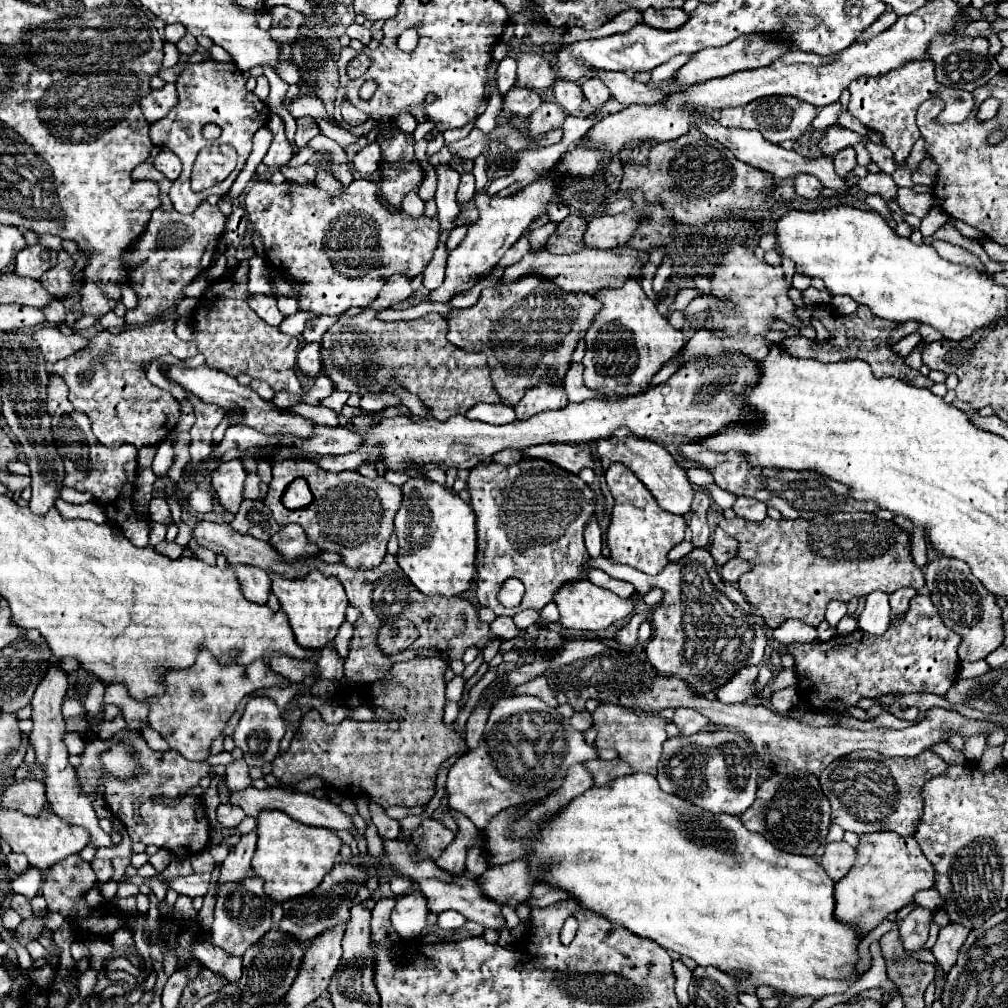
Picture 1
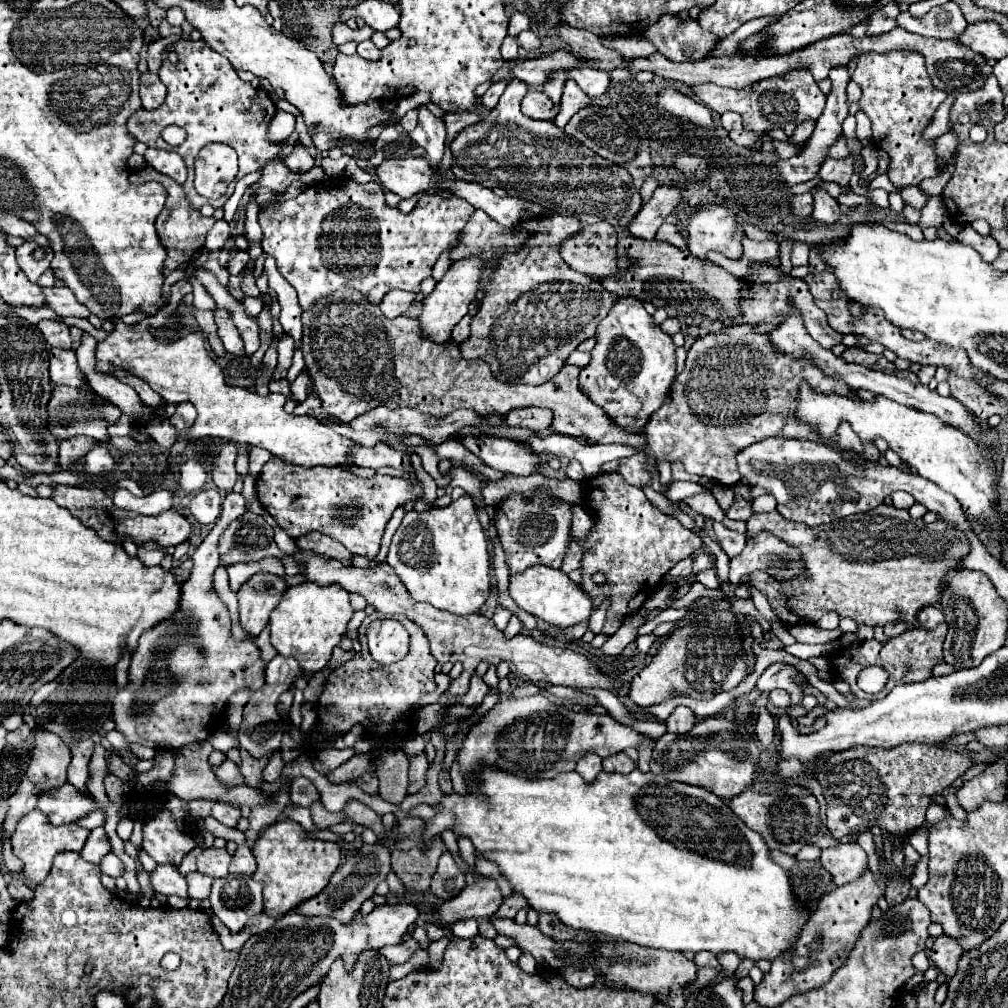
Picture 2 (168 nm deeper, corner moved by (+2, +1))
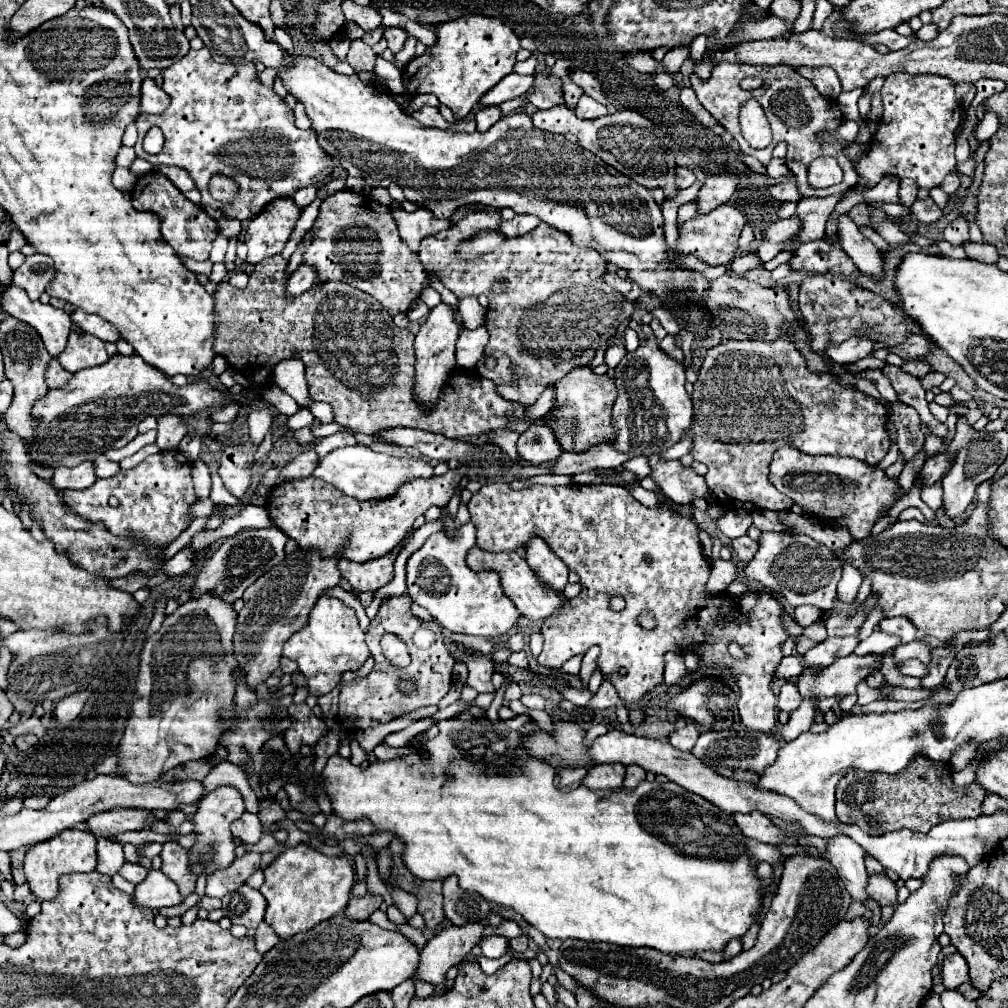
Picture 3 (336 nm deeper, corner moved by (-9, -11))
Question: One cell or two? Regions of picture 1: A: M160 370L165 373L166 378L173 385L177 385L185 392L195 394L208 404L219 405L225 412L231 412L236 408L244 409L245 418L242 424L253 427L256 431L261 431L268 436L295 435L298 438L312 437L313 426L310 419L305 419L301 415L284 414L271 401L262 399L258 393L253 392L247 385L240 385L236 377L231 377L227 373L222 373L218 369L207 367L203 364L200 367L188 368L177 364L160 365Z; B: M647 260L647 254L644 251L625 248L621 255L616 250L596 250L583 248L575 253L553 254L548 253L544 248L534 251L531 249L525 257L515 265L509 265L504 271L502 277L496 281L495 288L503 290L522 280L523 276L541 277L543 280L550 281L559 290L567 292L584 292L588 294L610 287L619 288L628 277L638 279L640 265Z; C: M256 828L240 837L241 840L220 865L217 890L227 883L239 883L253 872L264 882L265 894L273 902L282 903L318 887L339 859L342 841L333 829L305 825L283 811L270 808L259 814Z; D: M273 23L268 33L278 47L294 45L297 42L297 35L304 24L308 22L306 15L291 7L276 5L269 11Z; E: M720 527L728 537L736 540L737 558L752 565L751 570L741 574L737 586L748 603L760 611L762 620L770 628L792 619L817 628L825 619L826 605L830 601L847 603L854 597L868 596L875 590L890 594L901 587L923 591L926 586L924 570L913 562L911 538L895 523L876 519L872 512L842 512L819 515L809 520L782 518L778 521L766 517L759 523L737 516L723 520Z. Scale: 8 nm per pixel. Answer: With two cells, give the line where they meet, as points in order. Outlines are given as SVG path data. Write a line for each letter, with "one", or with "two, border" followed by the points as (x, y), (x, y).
A: one
B: one
C: two, border (256, 830), (255, 847), (249, 863), (252, 871)
D: one
E: one

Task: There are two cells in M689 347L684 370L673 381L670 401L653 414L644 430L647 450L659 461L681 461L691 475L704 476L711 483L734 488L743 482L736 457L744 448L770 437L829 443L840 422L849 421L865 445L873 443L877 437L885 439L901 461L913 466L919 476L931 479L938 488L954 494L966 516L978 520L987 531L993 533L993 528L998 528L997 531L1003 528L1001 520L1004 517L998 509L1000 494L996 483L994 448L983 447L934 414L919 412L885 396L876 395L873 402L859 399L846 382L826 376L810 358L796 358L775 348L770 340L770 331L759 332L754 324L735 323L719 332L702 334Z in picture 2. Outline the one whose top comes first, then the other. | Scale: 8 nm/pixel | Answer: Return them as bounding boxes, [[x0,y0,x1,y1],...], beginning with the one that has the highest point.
[[644,324,858,488],[797,383,1004,531]]

